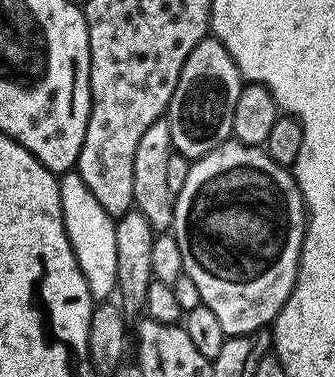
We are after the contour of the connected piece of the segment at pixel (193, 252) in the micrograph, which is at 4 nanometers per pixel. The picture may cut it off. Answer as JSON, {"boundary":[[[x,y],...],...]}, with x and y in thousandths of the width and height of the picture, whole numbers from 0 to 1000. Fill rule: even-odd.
{"boundary":[[[678,371],[660,377],[645,395],[621,403],[603,419],[582,419],[570,427],[561,477],[549,477],[549,499],[537,499],[537,509],[519,531],[513,618],[528,647],[534,647],[537,679],[546,682],[543,724],[558,727],[573,743],[573,753],[585,753],[606,804],[621,817],[633,817],[645,849],[657,849],[657,870],[669,870],[669,881],[681,891],[749,886],[803,867],[848,817],[848,806],[890,740],[890,692],[901,676],[901,639],[913,623],[916,576],[913,552],[901,533],[901,512],[875,459],[857,443],[824,435],[824,424],[812,424],[812,414],[800,414],[779,387],[743,387],[725,377]]]}

